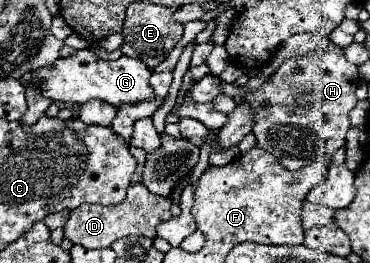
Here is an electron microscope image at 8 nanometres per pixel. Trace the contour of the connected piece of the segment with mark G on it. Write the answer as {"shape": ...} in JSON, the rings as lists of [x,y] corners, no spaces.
{"shape":[[[90,48],[78,50],[74,56],[58,58],[54,64],[32,70],[30,80],[20,80],[24,86],[36,86],[36,90],[50,98],[56,104],[84,104],[92,98],[104,100],[112,106],[120,104],[136,104],[154,98],[154,90],[150,86],[152,72],[140,60],[132,60],[130,56],[122,56],[116,62],[100,60],[98,54]]]}

